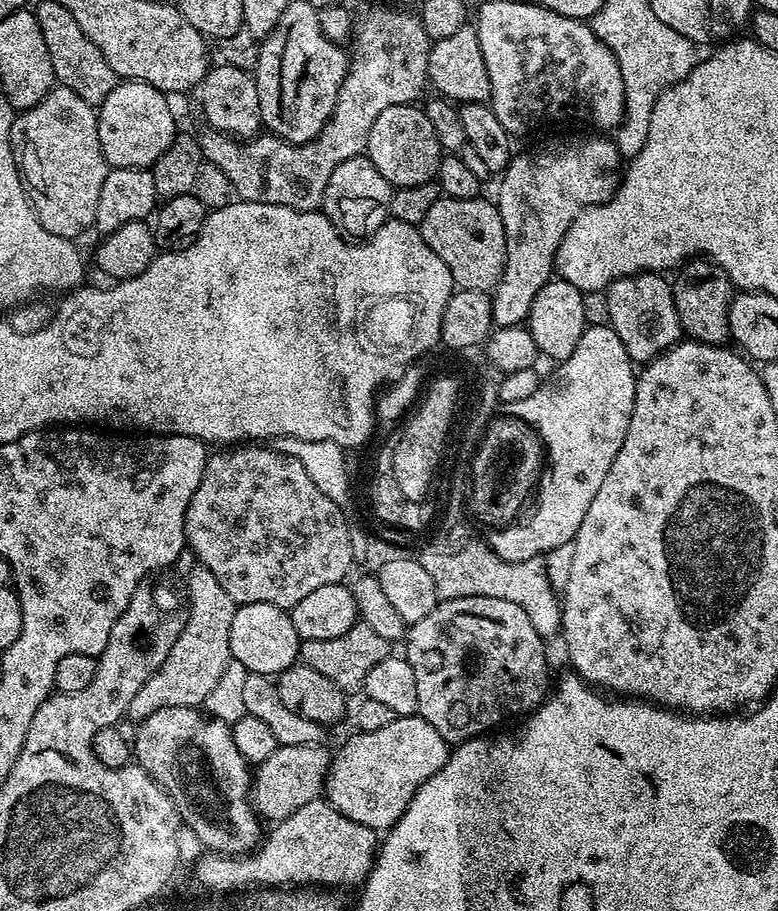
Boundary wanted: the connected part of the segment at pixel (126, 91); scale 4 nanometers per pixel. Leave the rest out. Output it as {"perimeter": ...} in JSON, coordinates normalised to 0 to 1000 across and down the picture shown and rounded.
{"perimeter":[[[156,87],[147,94],[147,99],[141,99],[141,103],[136,103],[136,108],[126,116],[123,133],[126,134],[126,156],[131,160],[131,169],[140,182],[194,186],[201,176],[208,173],[208,169],[213,169],[219,156],[224,156],[224,151],[229,147],[226,127],[221,124],[216,110],[217,106],[212,102],[204,101],[188,90],[176,88]]]}

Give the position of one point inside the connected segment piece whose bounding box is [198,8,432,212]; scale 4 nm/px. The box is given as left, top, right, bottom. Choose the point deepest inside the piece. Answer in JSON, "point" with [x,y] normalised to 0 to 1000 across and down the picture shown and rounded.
{"point":[499,70]}

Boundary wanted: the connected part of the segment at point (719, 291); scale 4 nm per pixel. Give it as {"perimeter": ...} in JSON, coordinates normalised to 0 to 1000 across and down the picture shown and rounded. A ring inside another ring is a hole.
{"perimeter":[[[891,283],[883,286],[868,303],[869,307],[862,308],[862,314],[875,366],[883,372],[904,378],[934,379],[938,373],[936,341],[943,324],[941,306],[909,283]]]}

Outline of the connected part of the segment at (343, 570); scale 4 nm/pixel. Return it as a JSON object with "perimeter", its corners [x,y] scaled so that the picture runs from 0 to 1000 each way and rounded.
{"perimeter":[[[298,490],[292,494],[274,495],[269,499],[265,516],[260,520],[260,529],[254,529],[254,538],[249,538],[249,547],[244,547],[244,555],[239,560],[237,591],[240,600],[247,602],[253,616],[265,626],[270,626],[270,630],[275,630],[275,634],[280,634],[285,648],[290,648],[290,652],[296,652],[296,656],[306,665],[326,661],[347,661],[347,665],[374,670],[402,648],[410,648],[411,644],[425,641],[443,640],[449,636],[447,627],[455,622],[447,566],[434,554],[424,551],[424,547],[419,547],[419,542],[414,542],[414,538],[409,538],[409,533],[404,533],[404,528],[398,526],[398,520],[393,520],[393,516],[388,512],[388,507],[383,507],[383,503],[353,496],[347,490]]]}

